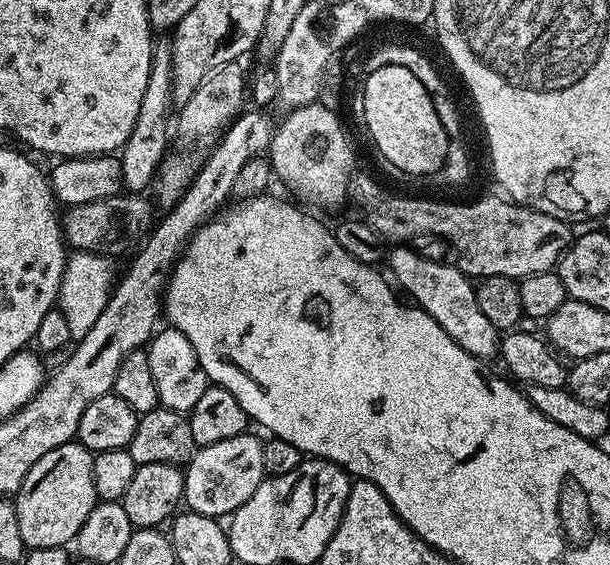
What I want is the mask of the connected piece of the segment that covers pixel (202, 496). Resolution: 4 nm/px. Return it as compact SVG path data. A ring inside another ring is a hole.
M247 432L232 436L229 440L219 440L216 444L197 447L193 458L184 466L185 505L195 514L219 520L239 510L244 500L248 500L248 496L256 492L262 479L267 477L264 472L262 444L261 437L257 438L253 432Z

